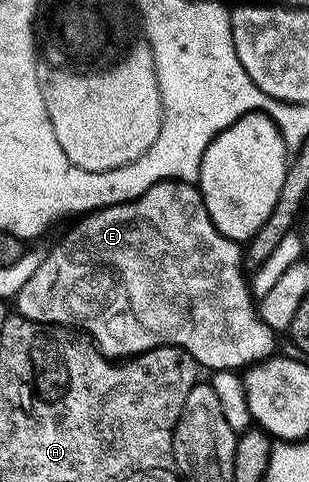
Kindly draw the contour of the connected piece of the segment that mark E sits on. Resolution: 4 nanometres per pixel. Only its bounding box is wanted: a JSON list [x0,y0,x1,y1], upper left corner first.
[16,180,278,370]

